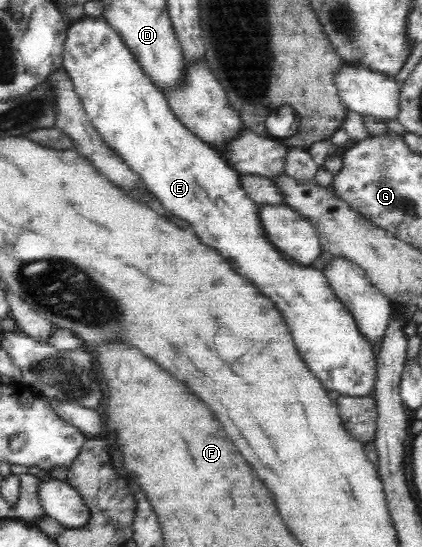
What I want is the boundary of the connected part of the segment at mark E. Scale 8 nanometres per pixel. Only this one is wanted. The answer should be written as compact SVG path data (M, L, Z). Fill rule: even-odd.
M83 16L77 21L71 21L66 30L62 58L62 67L69 74L88 118L104 142L140 176L144 186L156 197L164 210L186 220L202 244L214 248L229 261L234 272L246 277L263 296L274 302L289 329L298 355L323 387L333 396L370 396L374 380L377 379L377 358L374 352L371 352L373 346L361 336L354 318L334 295L323 271L299 265L267 239L259 219L259 205L243 189L241 175L228 166L223 156L198 139L177 119L168 99L149 80L149 76L134 59L133 52L130 52L121 36L105 18Z

